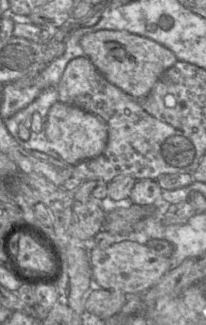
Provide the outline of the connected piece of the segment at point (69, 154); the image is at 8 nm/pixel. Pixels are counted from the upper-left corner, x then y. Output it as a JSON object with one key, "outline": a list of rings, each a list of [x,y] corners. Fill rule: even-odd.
{"outline":[[[56,102],[50,107],[44,123],[44,133],[54,145],[56,159],[70,165],[99,156],[108,141],[108,127],[101,118],[79,107],[62,102]]]}

